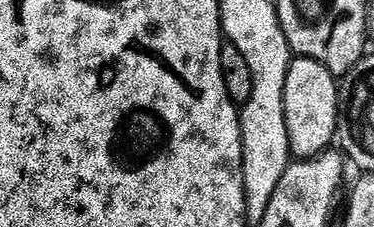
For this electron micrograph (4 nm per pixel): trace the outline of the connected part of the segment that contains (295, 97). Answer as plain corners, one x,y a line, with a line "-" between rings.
294,57
289,63
287,84
283,88
283,104
287,116
289,149
298,159
324,154
334,145
339,134
339,82
327,67
310,58

